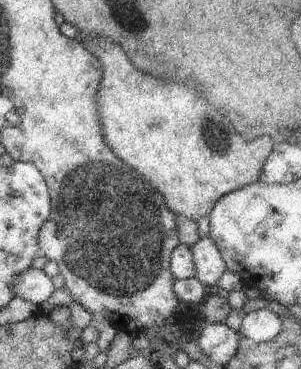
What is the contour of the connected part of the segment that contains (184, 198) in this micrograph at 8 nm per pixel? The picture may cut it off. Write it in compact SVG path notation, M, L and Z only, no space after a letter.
M113 43L111 44L98 44L95 47L95 55L99 54L99 58L104 64L106 70L106 76L102 84L103 88L103 100L100 100L100 115L102 116L103 134L107 134L107 144L111 147L111 150L115 150L115 154L119 154L119 158L123 158L123 162L127 166L135 166L135 170L139 170L139 174L143 174L143 178L147 178L147 182L154 187L163 198L166 198L167 206L172 211L175 211L176 215L183 215L185 218L191 219L193 222L197 222L199 218L208 216L208 212L211 207L218 201L223 195L228 192L243 188L245 185L256 183L260 181L260 174L262 171L263 163L269 156L269 153L273 149L272 140L267 137L254 138L252 141L246 141L237 131L231 126L231 123L222 114L219 114L211 104L201 100L197 96L197 92L189 86L181 86L181 84L175 84L174 82L161 82L148 74L135 70L135 67L130 63L130 59L126 57L126 54Z

